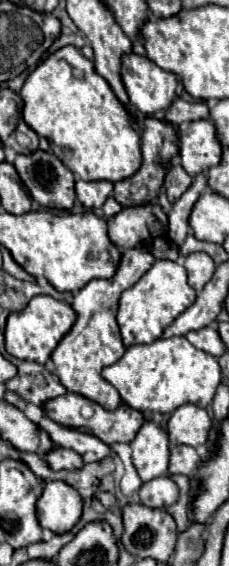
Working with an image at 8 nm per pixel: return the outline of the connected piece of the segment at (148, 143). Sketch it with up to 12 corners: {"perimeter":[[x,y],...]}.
{"perimeter":[[164,118],[142,122],[142,166],[114,184],[122,206],[156,202],[178,132]]}

